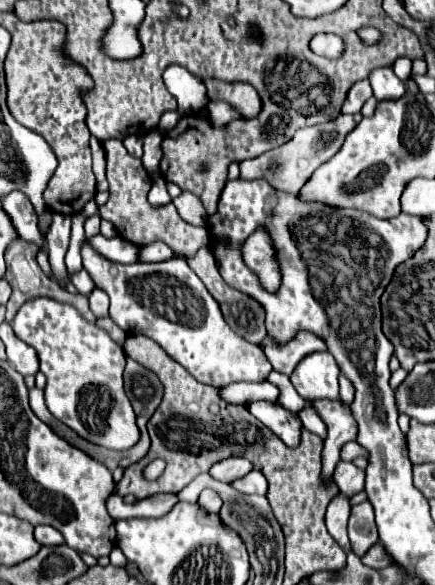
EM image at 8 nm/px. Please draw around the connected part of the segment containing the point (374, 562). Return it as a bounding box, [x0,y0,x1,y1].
[361,543,395,569]

